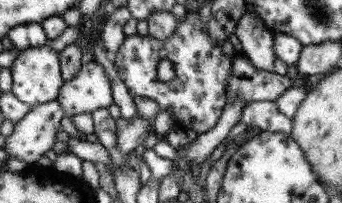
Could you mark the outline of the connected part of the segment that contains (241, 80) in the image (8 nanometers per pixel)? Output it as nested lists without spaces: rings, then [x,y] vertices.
[[[234,56],[233,74],[229,81],[227,91],[228,102],[242,98],[247,105],[253,101],[277,101],[277,99],[292,88],[292,79],[279,73],[259,70],[251,60],[247,58]]]

